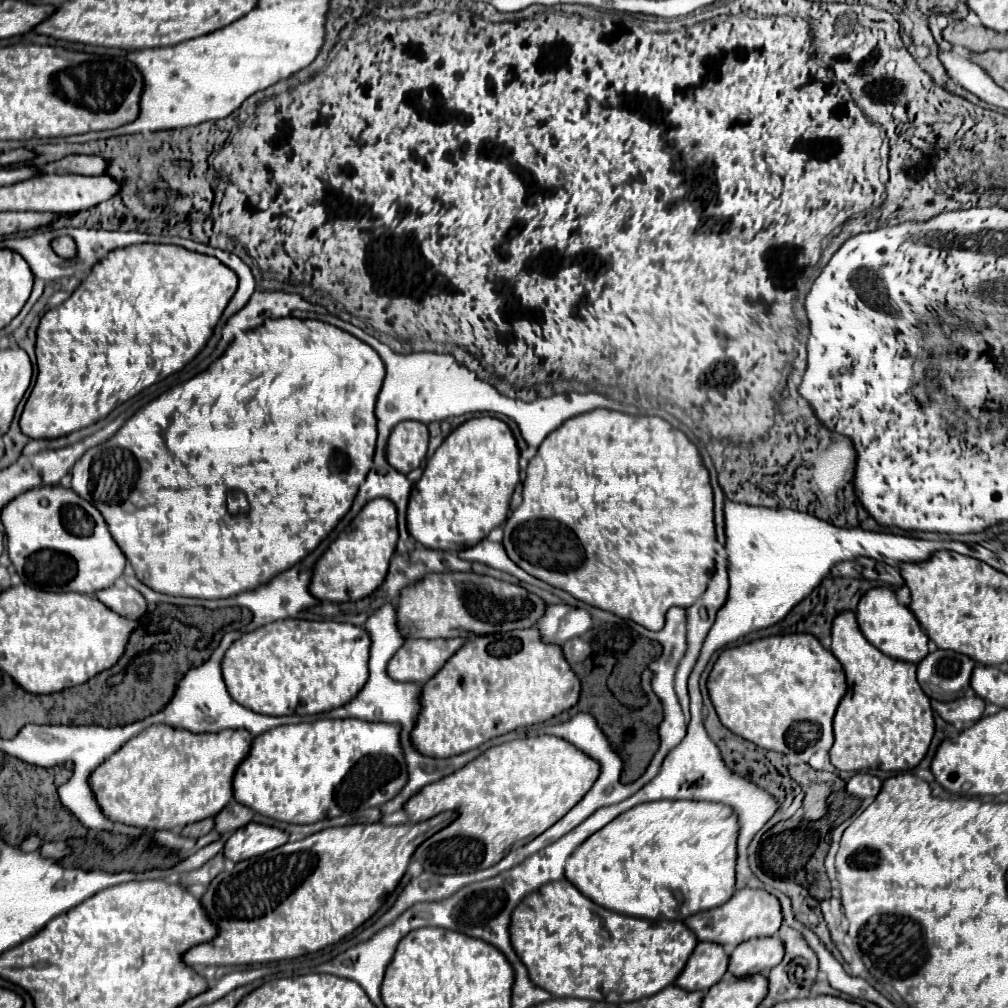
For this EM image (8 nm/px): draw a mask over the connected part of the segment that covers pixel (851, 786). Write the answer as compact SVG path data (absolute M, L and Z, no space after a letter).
M854 774L846 784L846 792L858 798L868 798L876 796L880 792L880 786L882 782L872 774Z

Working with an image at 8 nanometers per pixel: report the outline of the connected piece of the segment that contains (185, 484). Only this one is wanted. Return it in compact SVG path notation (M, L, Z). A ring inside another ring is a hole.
M276 318L266 320L260 328L240 334L228 350L210 364L208 370L200 372L192 380L164 392L144 408L140 408L126 424L104 444L88 450L72 468L72 490L84 500L94 504L104 516L108 530L126 560L132 564L136 578L148 588L168 596L190 596L190 598L228 598L240 592L266 584L276 572L292 568L304 560L342 520L352 506L352 500L372 468L372 452L376 448L376 396L382 388L384 364L374 348L358 340L356 336L320 322L320 320L298 320L298 318ZM228 490L242 490L248 496L250 512L246 516L230 516L226 508Z

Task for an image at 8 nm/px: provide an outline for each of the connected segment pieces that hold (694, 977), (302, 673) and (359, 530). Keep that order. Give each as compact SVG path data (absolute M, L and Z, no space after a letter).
M700 942L692 956L688 958L688 964L680 972L680 976L674 980L674 986L684 988L688 992L702 990L706 992L712 988L720 978L726 974L728 968L728 954L724 946Z
M276 620L238 638L224 654L222 678L228 694L242 706L268 716L318 714L344 706L360 692L368 680L370 638L364 628L344 622L310 622L310 620Z
M370 500L314 564L312 580L308 586L310 594L318 600L330 600L338 604L356 602L370 596L386 578L396 542L396 506L390 500Z

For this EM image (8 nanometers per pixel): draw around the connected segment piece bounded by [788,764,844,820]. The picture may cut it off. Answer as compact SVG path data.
M808 764L790 766L790 776L802 786L804 790L804 820L818 820L826 814L826 798L830 792L844 786L844 780L832 772L816 772Z

